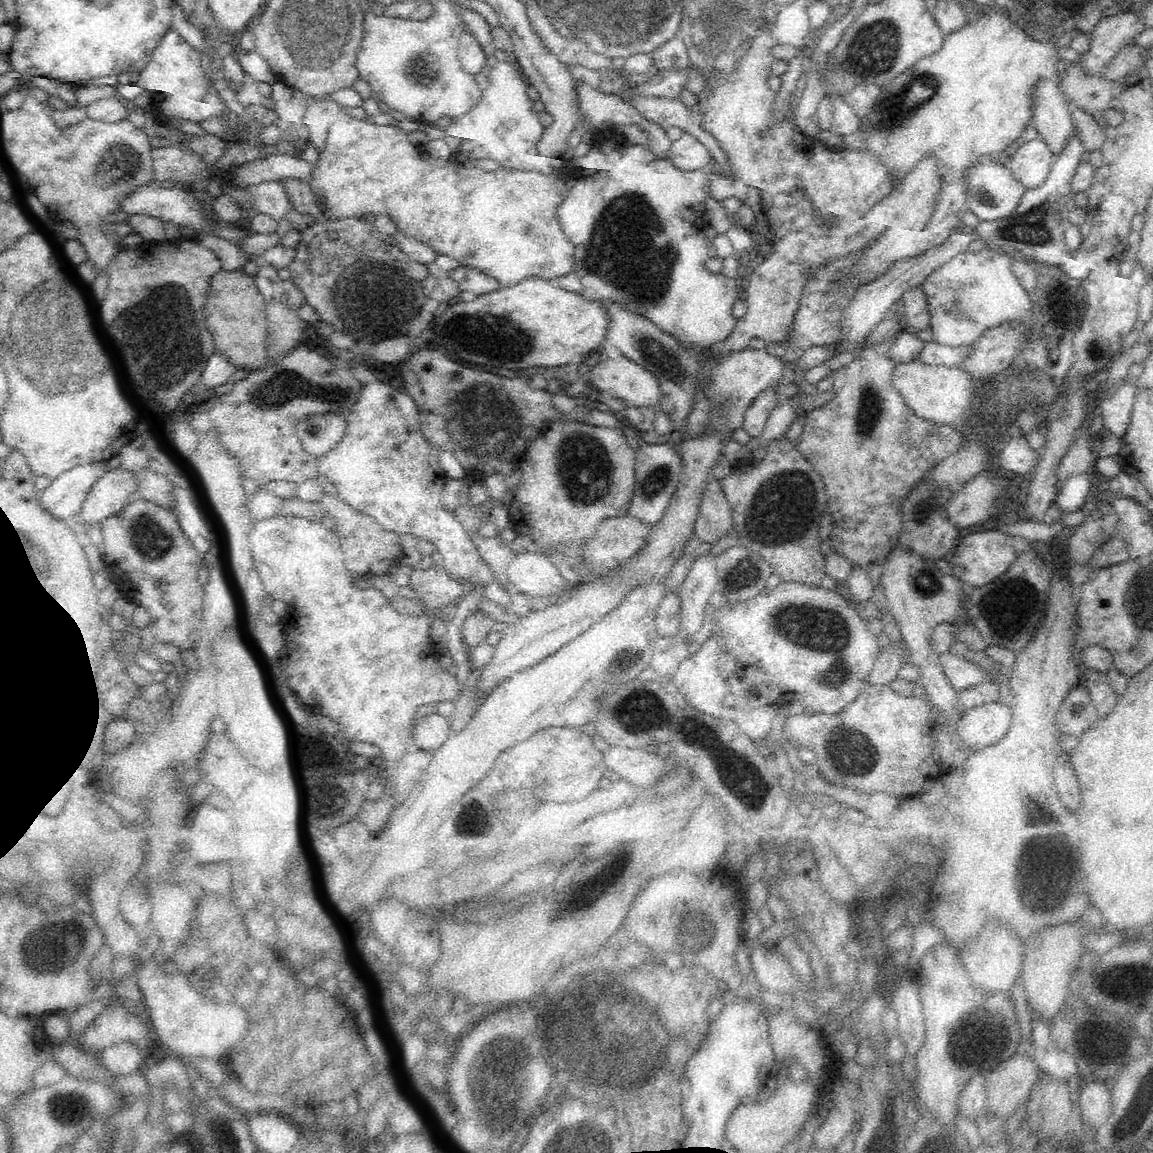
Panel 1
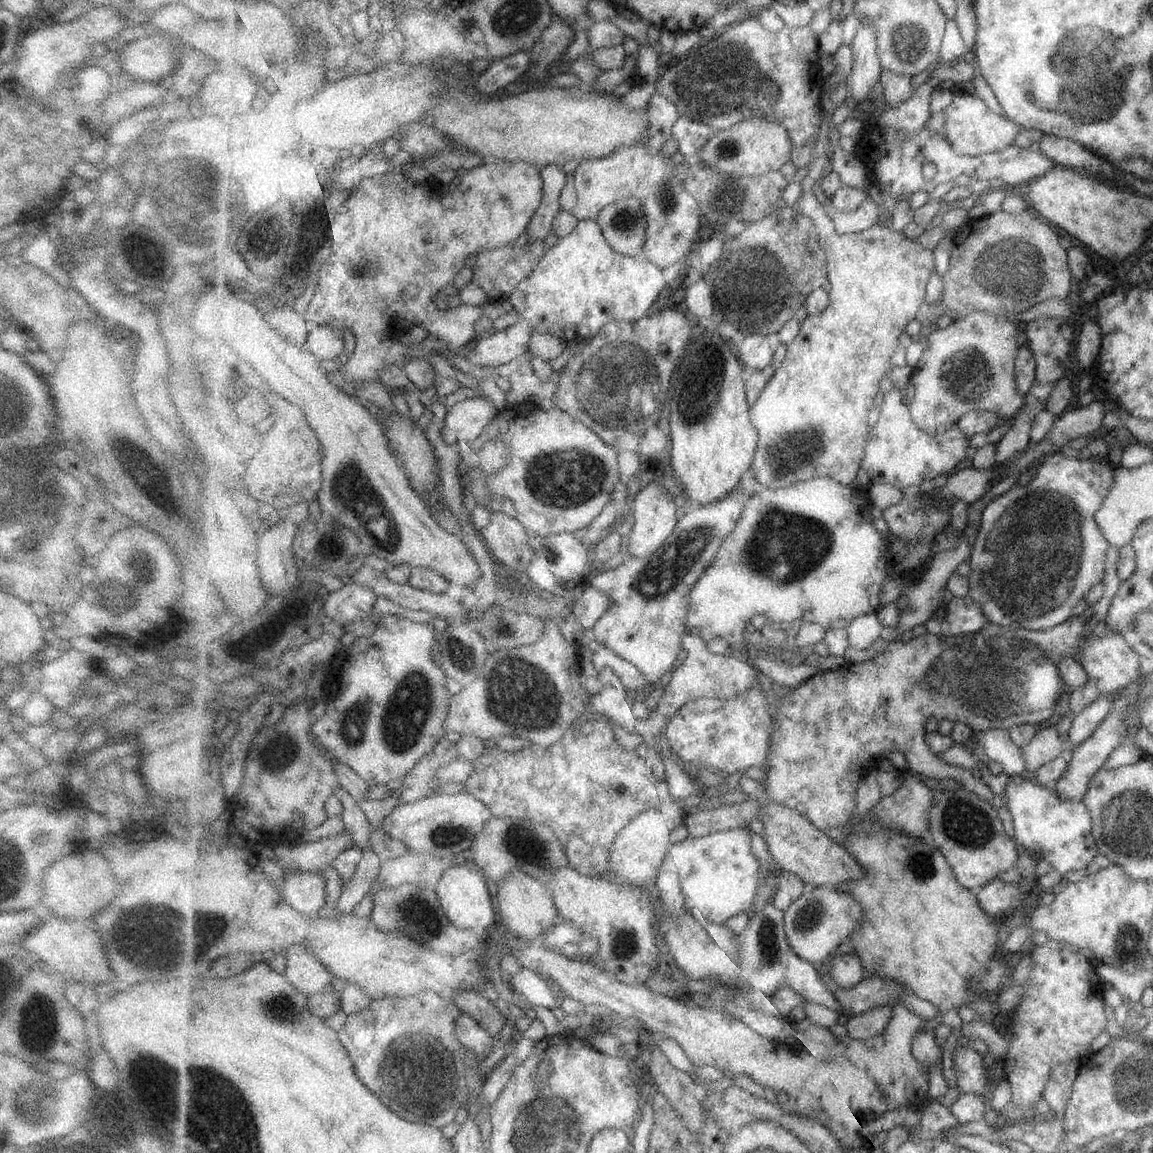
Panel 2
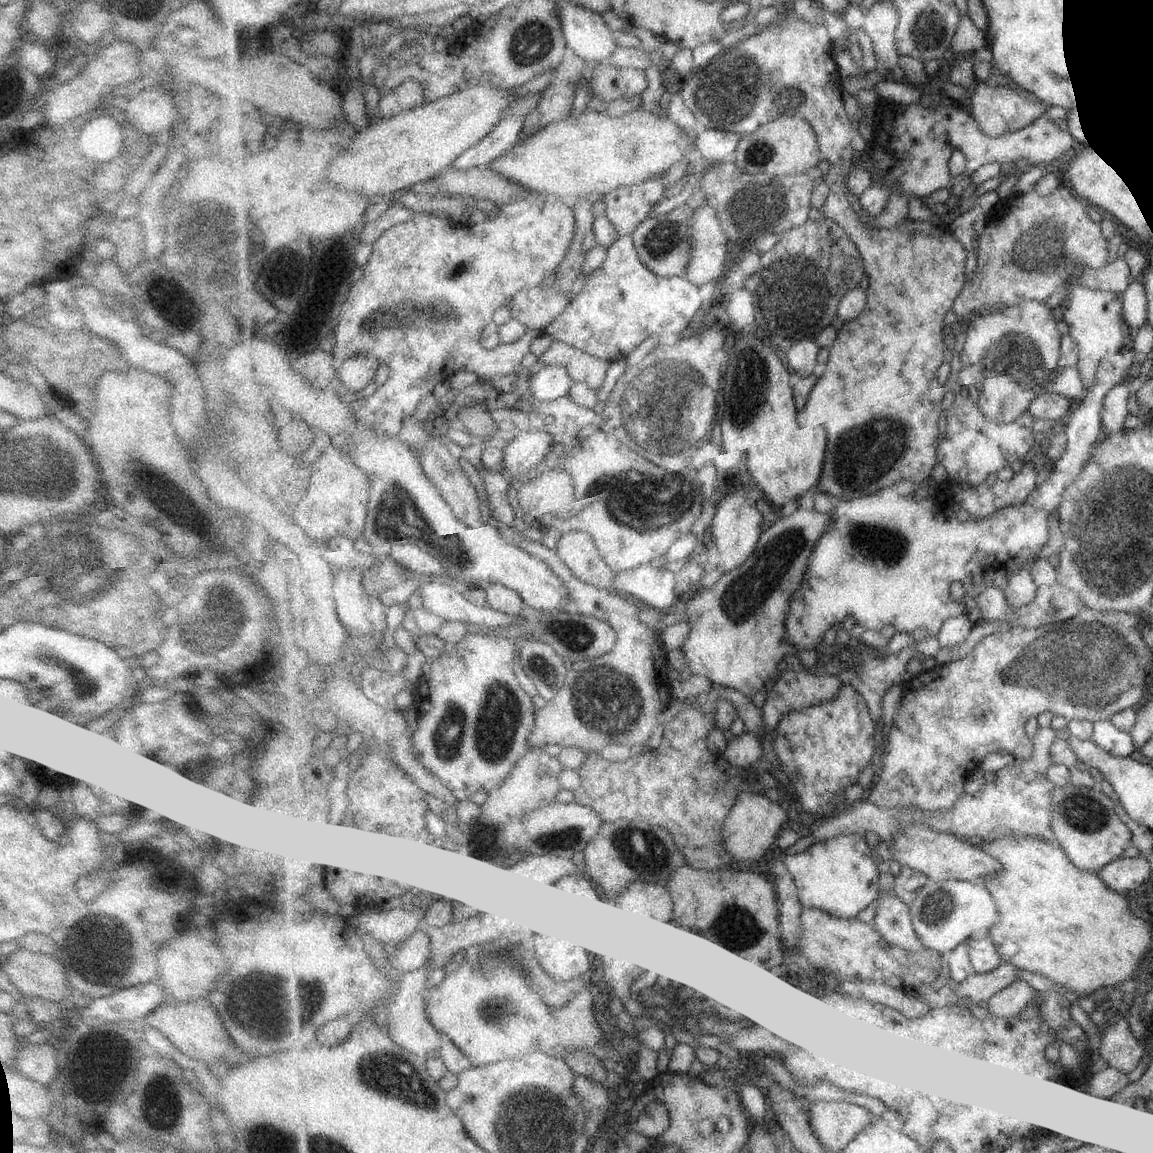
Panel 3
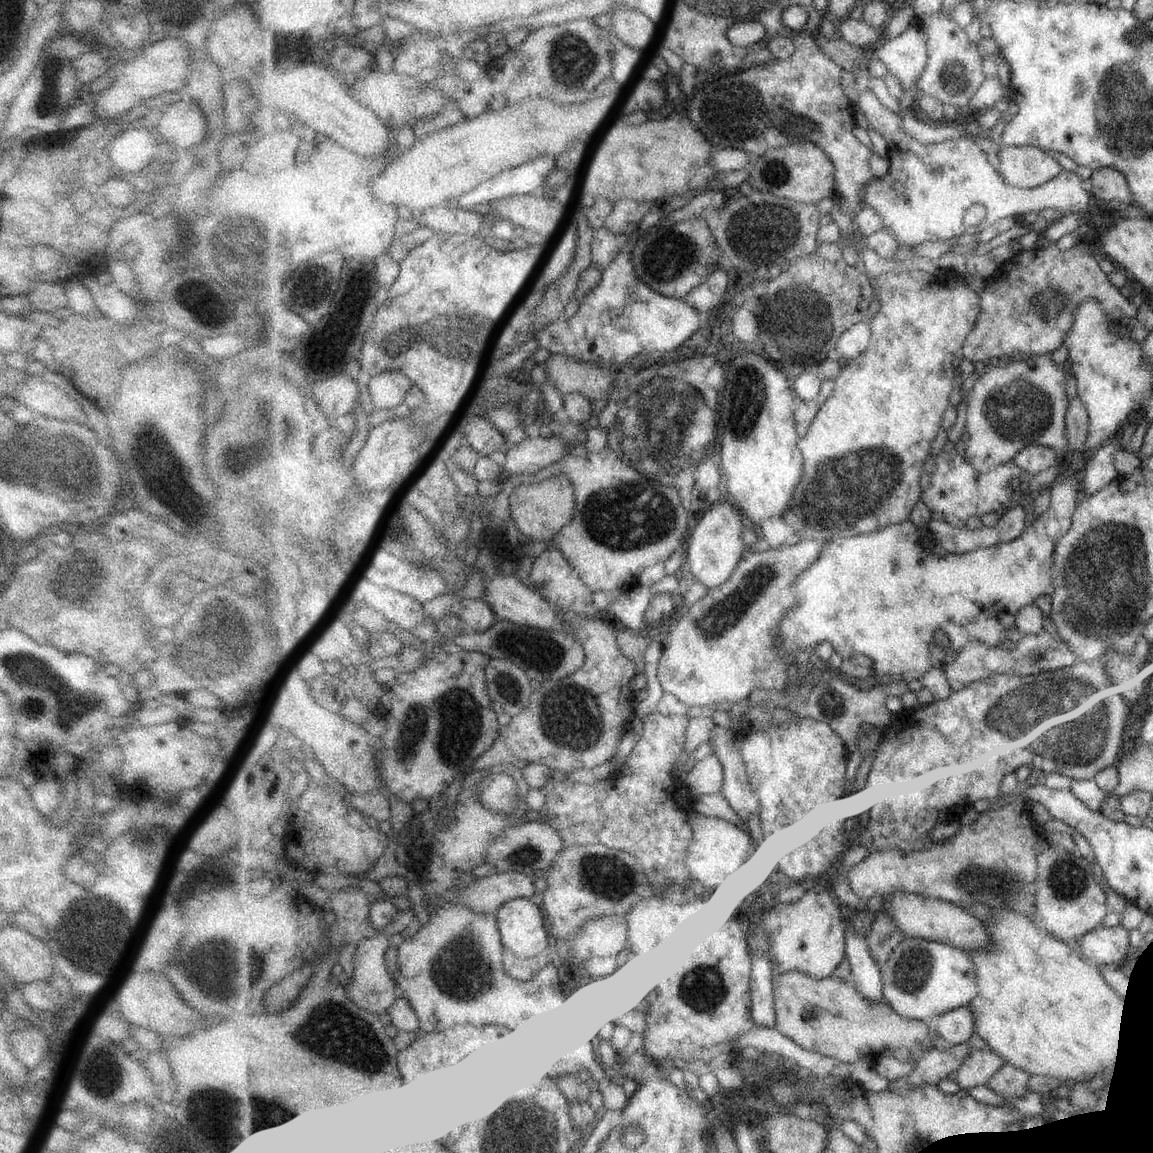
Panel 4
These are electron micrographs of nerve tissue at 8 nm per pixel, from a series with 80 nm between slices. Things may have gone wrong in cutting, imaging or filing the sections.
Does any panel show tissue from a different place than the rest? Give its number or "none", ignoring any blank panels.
none

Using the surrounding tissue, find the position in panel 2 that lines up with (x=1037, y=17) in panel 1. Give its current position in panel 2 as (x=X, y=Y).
(x=981, y=982)

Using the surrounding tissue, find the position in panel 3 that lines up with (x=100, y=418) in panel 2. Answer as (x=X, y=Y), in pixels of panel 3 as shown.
(x=142, y=471)

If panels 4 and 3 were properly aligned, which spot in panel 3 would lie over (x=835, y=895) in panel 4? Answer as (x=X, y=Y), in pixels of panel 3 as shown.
(x=860, y=839)

